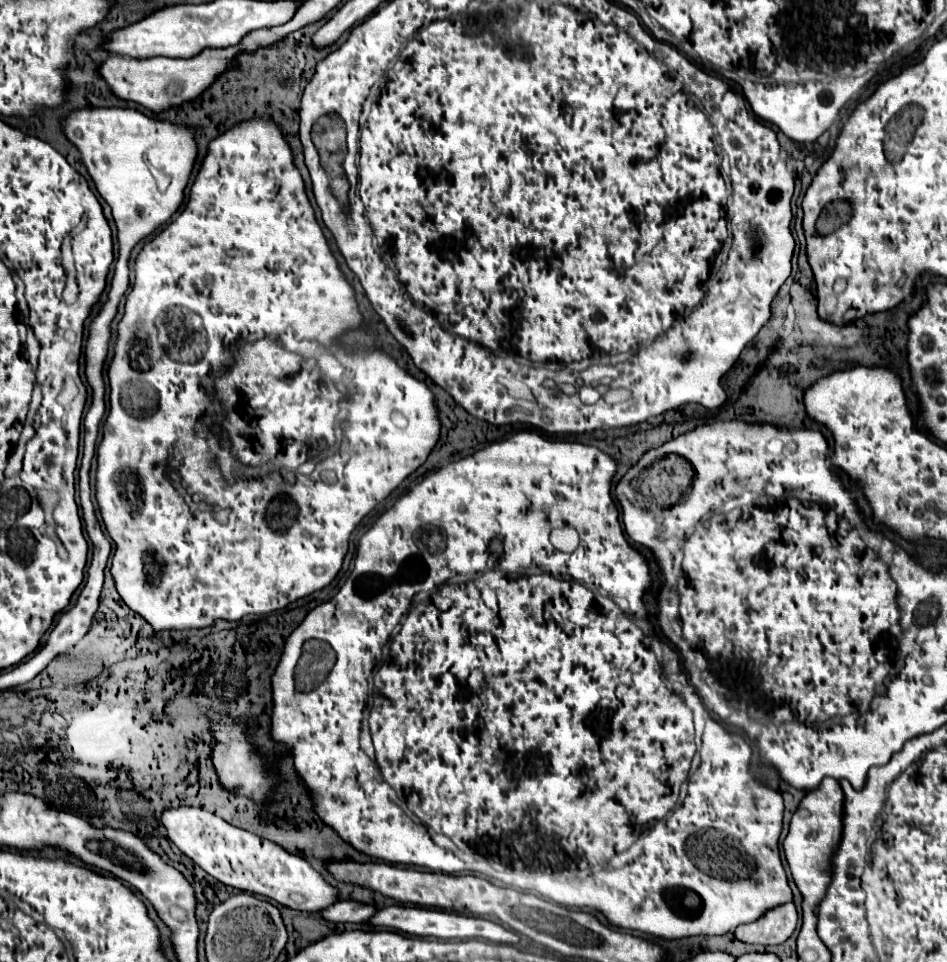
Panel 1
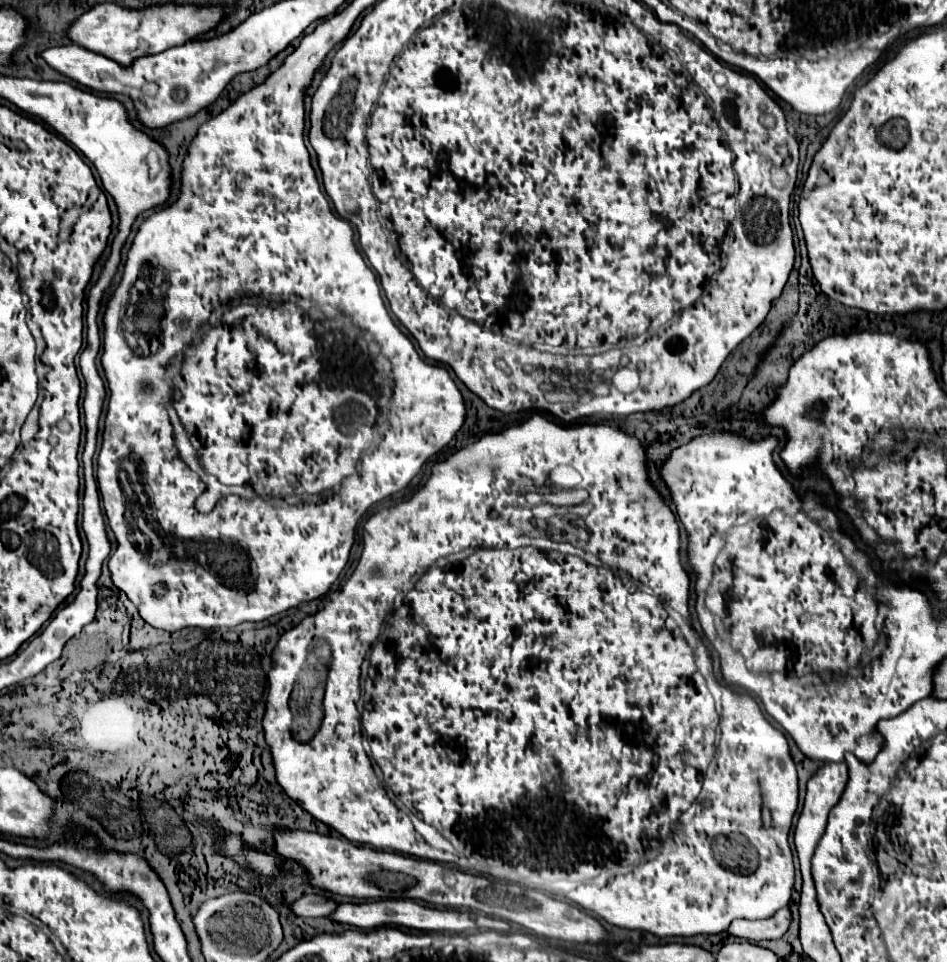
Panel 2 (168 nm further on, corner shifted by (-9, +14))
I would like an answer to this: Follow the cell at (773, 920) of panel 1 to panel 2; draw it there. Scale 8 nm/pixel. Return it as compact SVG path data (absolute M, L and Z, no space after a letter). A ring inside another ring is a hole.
M785 906L785 910L779 910L773 914L773 918L765 920L733 920L729 926L729 934L737 938L745 938L751 942L761 942L761 940L775 940L781 938L791 924L791 906Z

